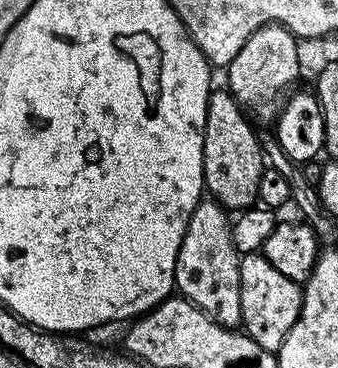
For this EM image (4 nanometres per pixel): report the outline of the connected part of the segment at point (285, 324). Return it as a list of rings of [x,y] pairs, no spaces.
[[[261,253],[245,255],[240,261],[240,308],[242,326],[260,348],[277,352],[301,314],[303,287],[272,268]]]

